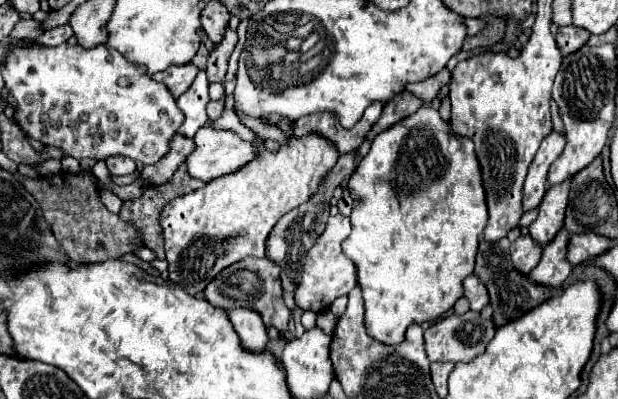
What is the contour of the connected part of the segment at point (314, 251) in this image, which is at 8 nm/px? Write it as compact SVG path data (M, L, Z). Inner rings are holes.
M343 214L331 216L329 222L327 222L325 232L319 236L315 246L307 252L307 260L305 260L305 266L303 266L303 276L301 276L301 282L299 282L299 286L293 294L295 302L299 304L301 310L321 312L321 310L329 308L335 298L347 296L349 290L357 284L357 266L341 250L341 242L349 234L351 234L349 218L343 216Z

